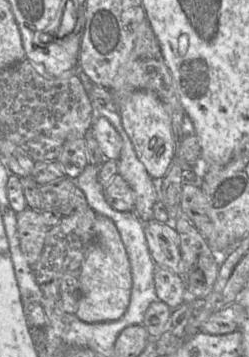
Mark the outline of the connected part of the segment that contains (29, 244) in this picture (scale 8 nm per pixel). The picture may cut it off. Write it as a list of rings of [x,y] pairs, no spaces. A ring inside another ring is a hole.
[[[27,207],[17,213],[20,250],[30,266],[34,266],[40,259],[49,229],[41,211]]]

